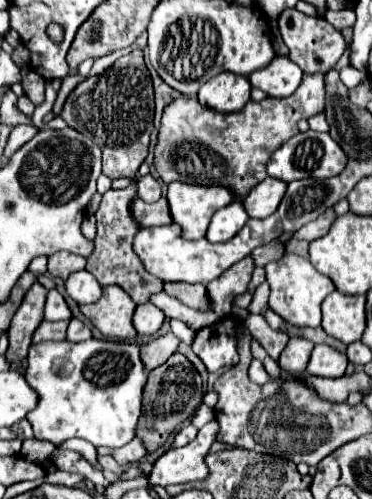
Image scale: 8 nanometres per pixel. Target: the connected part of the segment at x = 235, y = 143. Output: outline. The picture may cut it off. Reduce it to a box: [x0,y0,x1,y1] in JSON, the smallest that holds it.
[155,73,325,199]

